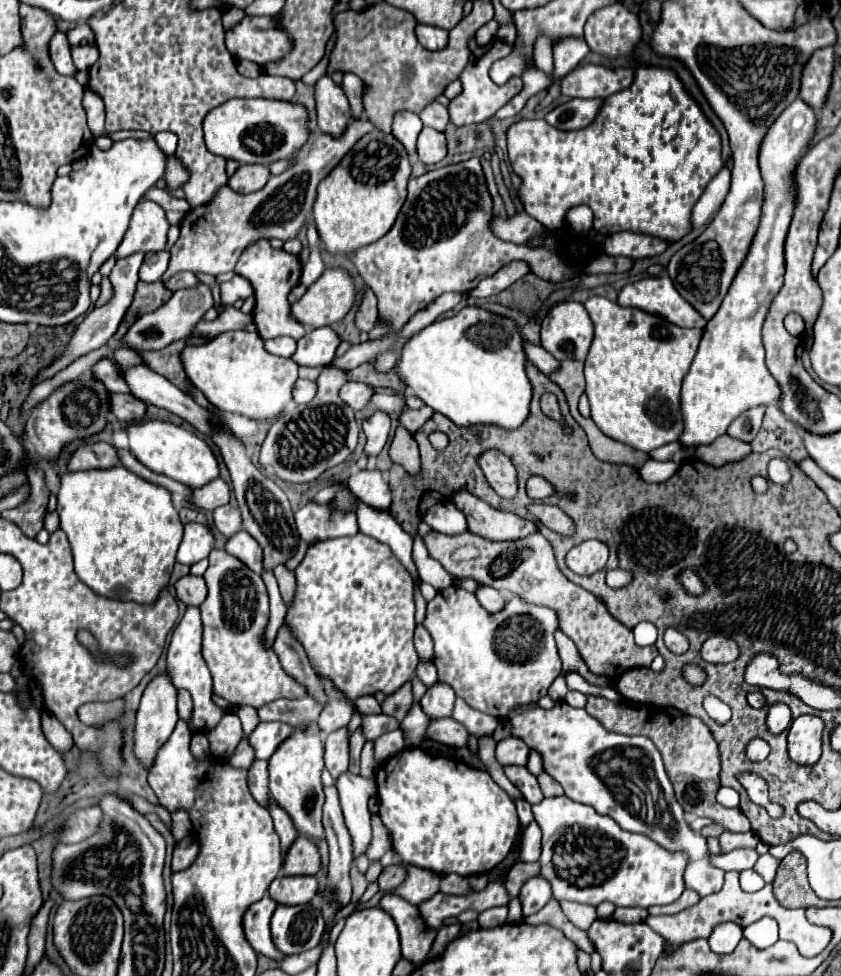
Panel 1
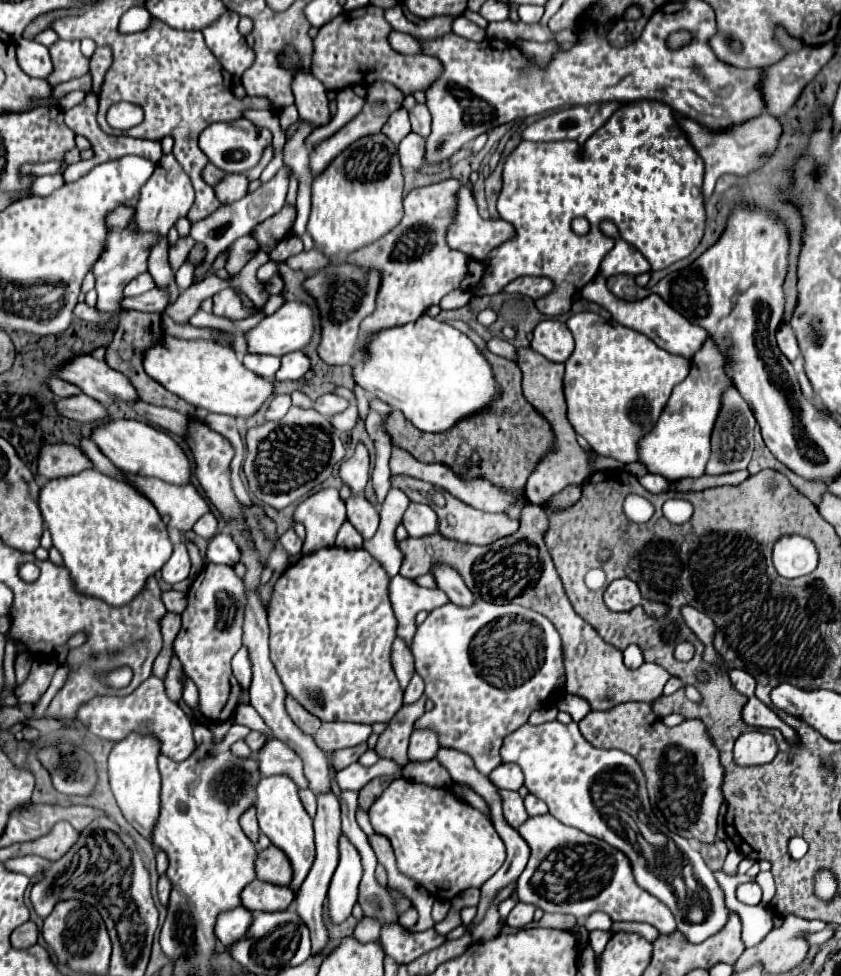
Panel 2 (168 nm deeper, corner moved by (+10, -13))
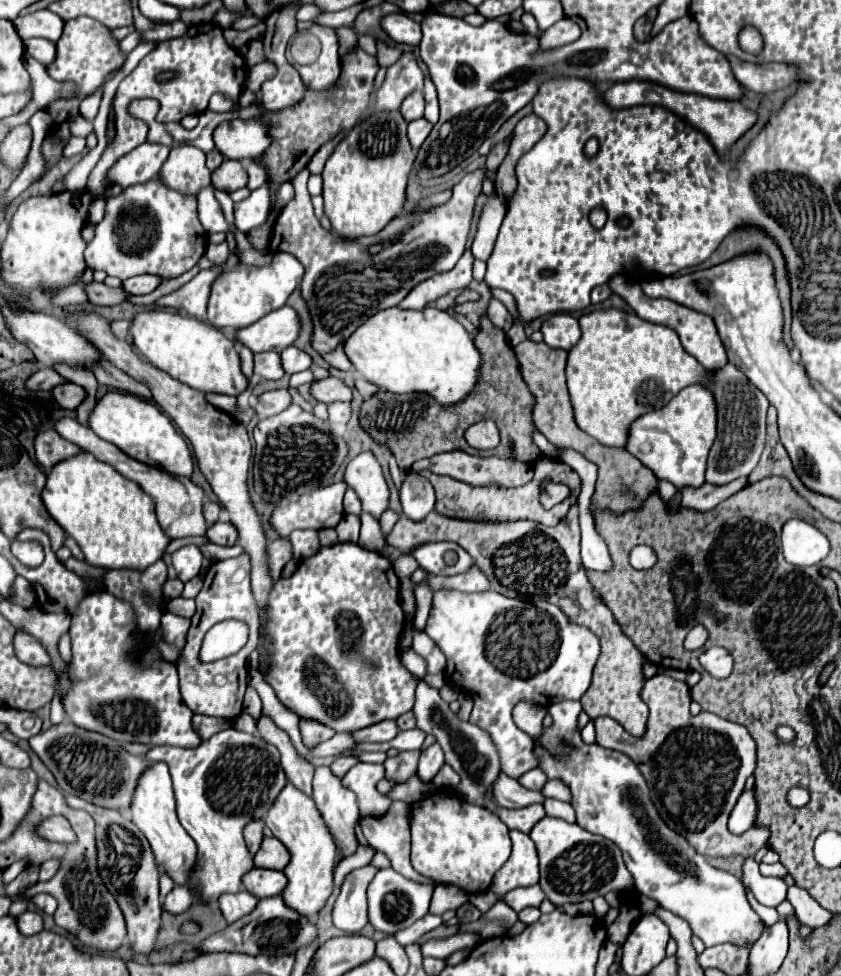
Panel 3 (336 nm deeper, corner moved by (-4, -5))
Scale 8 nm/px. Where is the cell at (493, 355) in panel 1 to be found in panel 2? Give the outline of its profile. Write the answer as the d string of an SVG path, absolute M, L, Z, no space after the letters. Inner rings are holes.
M422 314L412 324L386 328L372 334L372 338L364 344L364 358L352 366L352 378L372 396L380 398L394 410L404 412L404 416L422 432L444 432L462 418L488 408L498 396L498 384L492 376L492 368L474 342L450 324L442 324L428 314Z

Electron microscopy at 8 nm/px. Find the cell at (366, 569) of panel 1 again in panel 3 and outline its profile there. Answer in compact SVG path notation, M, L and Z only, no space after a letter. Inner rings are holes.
M334 544L334 546L322 546L314 556L304 558L296 572L290 578L280 578L272 588L272 598L268 602L270 616L268 616L268 634L270 634L270 672L266 676L266 682L276 690L278 700L300 714L300 718L316 718L318 722L324 722L328 726L334 726L336 732L352 732L358 728L366 728L370 724L398 718L400 714L412 710L414 706L414 690L416 690L416 678L400 664L398 646L400 646L400 634L404 630L404 610L400 606L400 580L394 574L392 562L384 558L380 552L364 550L358 544Z

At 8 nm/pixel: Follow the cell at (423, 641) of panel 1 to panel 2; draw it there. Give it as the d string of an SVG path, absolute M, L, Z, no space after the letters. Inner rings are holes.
M414 674L414 678L410 680L408 688L404 690L404 704L414 704L418 702L418 698L424 694L424 682L418 674Z

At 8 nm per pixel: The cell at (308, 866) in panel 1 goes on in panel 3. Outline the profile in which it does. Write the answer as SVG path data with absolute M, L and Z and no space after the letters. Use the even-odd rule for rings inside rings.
M264 838L260 850L256 852L256 866L284 870L288 864L290 864L290 852L286 850L286 846L276 838Z

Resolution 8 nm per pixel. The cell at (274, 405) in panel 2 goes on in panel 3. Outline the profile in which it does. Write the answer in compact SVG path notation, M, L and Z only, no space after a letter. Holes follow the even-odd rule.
M272 390L272 392L264 392L258 398L254 410L260 418L268 418L268 416L284 412L290 404L292 404L292 396L288 390Z

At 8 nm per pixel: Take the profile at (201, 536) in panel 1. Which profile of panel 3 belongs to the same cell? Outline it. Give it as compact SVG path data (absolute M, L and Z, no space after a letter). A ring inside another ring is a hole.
M188 544L188 546L182 546L180 550L176 550L172 554L172 564L178 572L178 578L182 582L188 582L192 580L198 572L200 572L200 564L202 564L202 552L198 546L194 544Z

